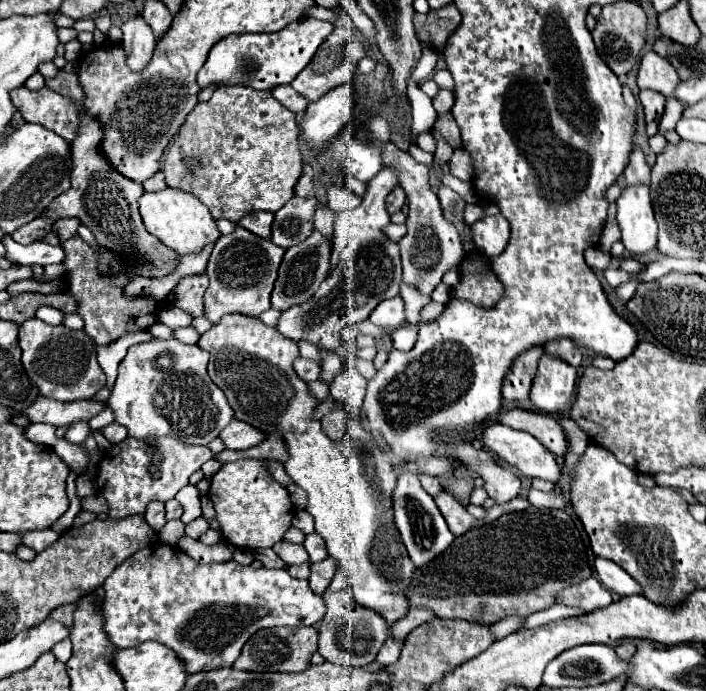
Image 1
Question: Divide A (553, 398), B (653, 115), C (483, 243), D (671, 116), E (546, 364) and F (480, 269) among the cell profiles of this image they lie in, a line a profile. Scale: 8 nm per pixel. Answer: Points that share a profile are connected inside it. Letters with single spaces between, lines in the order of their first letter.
A E
B
C
D
F

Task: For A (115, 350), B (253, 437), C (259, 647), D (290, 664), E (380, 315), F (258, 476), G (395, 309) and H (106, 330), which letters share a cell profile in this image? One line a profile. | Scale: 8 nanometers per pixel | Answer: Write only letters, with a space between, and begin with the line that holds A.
A
B
C D
E G
F
H

